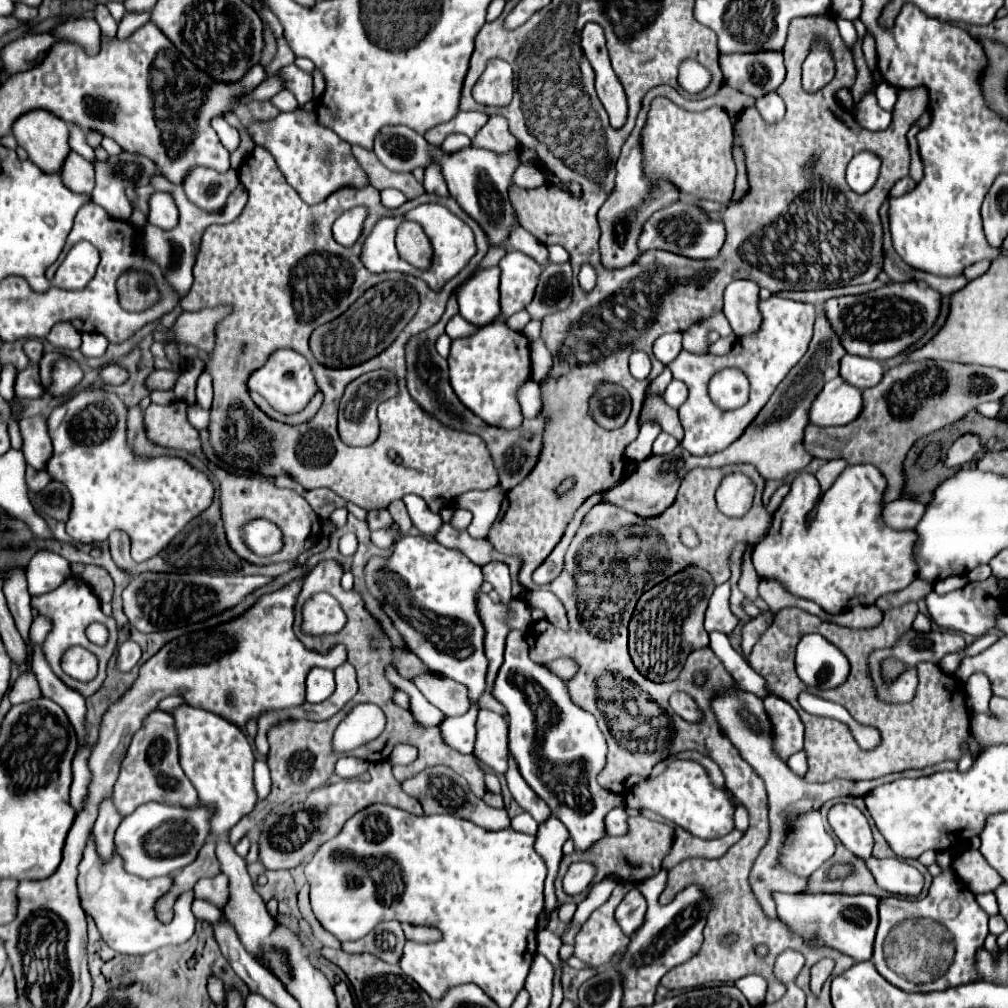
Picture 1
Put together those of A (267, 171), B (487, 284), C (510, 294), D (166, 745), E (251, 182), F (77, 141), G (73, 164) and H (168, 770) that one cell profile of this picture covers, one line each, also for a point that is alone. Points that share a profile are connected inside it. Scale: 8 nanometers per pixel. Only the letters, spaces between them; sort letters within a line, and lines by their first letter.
A E
B
C
D H
F
G

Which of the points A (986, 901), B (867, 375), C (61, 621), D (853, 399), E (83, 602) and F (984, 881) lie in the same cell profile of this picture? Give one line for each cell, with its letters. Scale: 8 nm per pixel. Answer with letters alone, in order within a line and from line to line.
A
B
C E
D
F

